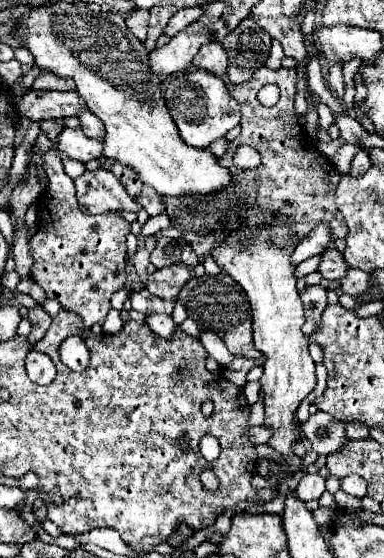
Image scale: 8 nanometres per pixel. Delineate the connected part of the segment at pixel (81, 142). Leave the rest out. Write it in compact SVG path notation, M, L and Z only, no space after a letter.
M63 129L57 149L75 161L87 163L103 155L103 139L89 139L81 129Z

